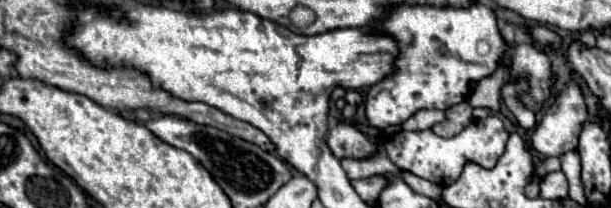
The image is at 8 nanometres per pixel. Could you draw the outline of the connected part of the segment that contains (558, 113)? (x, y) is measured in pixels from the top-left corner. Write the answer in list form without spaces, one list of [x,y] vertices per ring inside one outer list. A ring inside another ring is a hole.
[[[570,82],[556,96],[552,106],[544,110],[544,116],[532,134],[532,146],[544,156],[562,156],[564,152],[576,150],[580,126],[588,118],[582,90]]]

